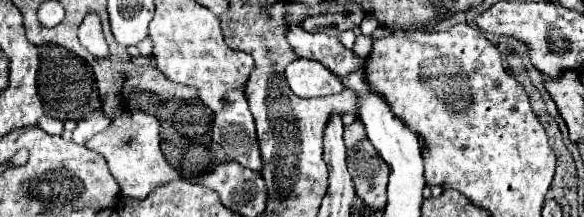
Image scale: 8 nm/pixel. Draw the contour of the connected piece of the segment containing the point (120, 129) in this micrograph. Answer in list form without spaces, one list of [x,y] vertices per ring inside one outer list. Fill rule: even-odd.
[[[141,110],[128,111],[120,114],[112,120],[112,124],[92,136],[84,146],[88,150],[94,150],[102,154],[110,166],[112,176],[118,180],[122,188],[122,196],[144,200],[148,194],[152,194],[158,186],[168,184],[172,180],[180,180],[182,176],[164,160],[160,152],[160,121],[156,116]]]

